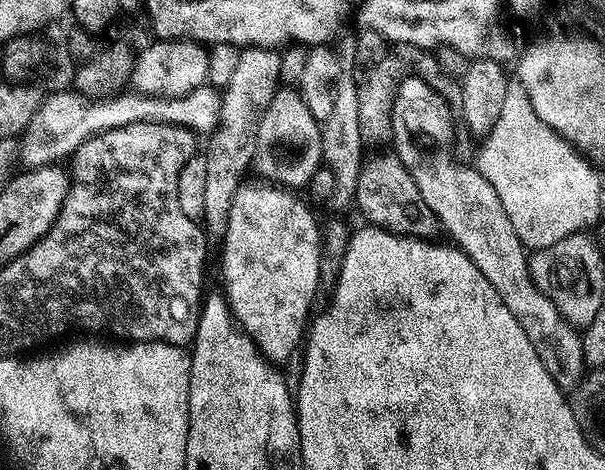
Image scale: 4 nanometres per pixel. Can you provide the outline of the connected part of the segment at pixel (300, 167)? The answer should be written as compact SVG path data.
M280 89L272 97L258 126L256 145L258 152L254 155L253 170L258 170L266 178L263 180L274 185L305 188L312 181L312 173L323 166L320 120L308 113L308 105L304 105L302 96L294 89Z

